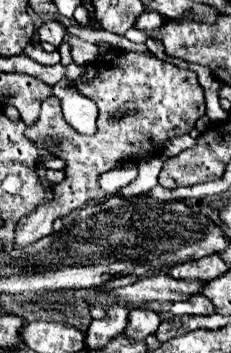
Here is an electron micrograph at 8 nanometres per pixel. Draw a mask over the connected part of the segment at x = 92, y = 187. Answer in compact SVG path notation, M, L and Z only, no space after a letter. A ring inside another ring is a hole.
M110 50L100 54L94 62L86 64L86 72L74 80L74 86L80 94L94 100L98 106L96 132L92 136L84 136L72 130L72 126L62 116L60 100L56 96L50 96L42 102L38 120L26 128L24 136L32 142L40 142L42 148L66 162L64 180L52 184L54 200L40 204L28 216L16 222L16 246L32 244L48 236L56 218L64 218L90 200L102 200L106 194L98 186L98 178L104 172L122 170L128 162L138 158L140 150L146 150L150 156L160 154L168 140L190 134L190 130L196 126L196 120L206 114L204 92L198 84L196 72L162 62L156 56L144 52ZM122 54L130 56L122 62ZM48 138L56 144L50 144Z

